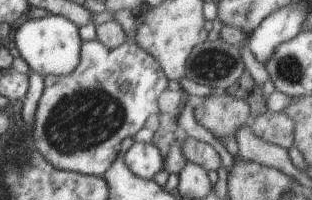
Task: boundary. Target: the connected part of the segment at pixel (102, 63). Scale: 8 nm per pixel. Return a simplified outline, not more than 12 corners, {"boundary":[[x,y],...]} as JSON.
{"boundary":[[127,41],[44,77],[31,143],[104,176],[173,87]]}

